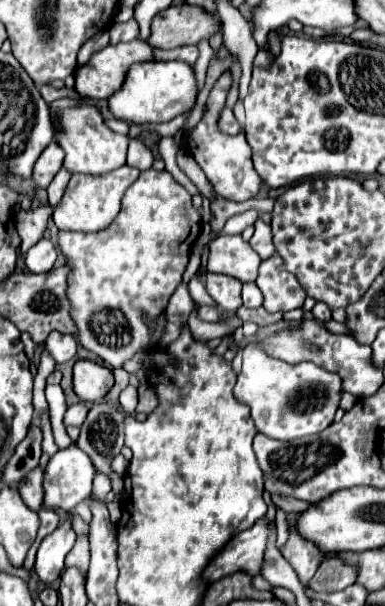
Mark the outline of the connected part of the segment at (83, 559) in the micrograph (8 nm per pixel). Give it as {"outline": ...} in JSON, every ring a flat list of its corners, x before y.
{"outline":[[77,534,77,542,73,546,73,550,67,554,65,558,65,566,81,566,83,570,87,570,89,566,89,540,85,534]]}

